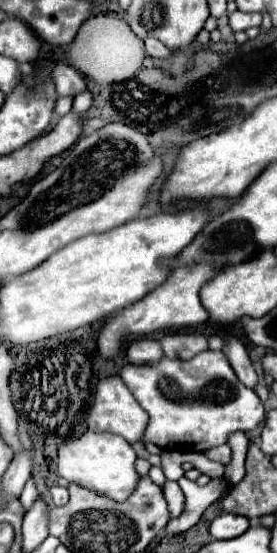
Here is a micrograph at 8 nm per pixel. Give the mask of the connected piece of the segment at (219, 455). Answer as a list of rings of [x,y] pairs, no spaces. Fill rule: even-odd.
[[[219,445],[219,447],[205,451],[205,457],[211,461],[217,461],[221,465],[227,465],[231,461],[231,449],[229,449],[229,445]]]

